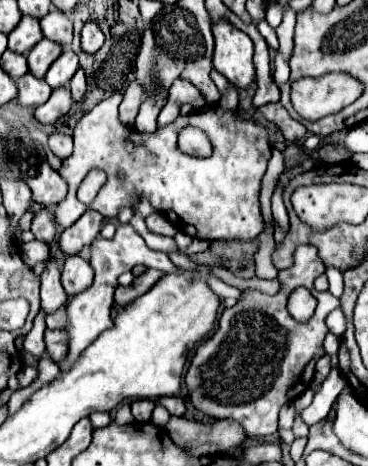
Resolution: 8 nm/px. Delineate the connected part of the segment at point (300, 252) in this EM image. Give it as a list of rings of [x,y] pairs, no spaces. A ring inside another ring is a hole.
[[[300,245],[294,253],[294,265],[278,273],[280,291],[274,297],[258,289],[244,289],[238,303],[224,309],[218,329],[196,349],[186,373],[190,403],[196,409],[216,419],[238,421],[248,437],[276,433],[282,405],[292,403],[310,385],[314,363],[324,355],[322,343],[328,333],[324,319],[340,305],[330,293],[318,293],[314,289],[314,279],[322,273],[324,263],[318,257],[318,249]],[[300,285],[318,299],[316,313],[308,323],[296,323],[286,311],[288,295]],[[302,375],[304,381],[300,381]]]

